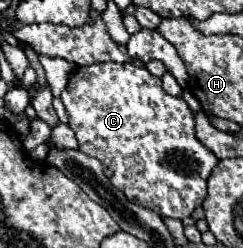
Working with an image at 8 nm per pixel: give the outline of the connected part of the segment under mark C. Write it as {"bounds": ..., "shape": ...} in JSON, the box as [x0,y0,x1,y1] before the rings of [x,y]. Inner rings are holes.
{"bounds":[62,62,220,220],"shape":[[[102,62],[78,68],[66,90],[62,102],[68,112],[68,126],[74,130],[80,150],[92,158],[98,158],[104,166],[104,174],[110,182],[126,194],[130,202],[138,202],[164,218],[182,220],[202,206],[208,190],[206,182],[220,162],[194,134],[194,114],[182,96],[170,96],[162,90],[162,80],[152,76],[146,68],[138,68],[130,62]]]}

